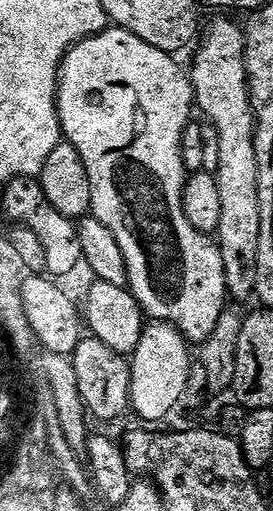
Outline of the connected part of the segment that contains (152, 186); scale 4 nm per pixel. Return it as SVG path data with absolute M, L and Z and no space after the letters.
M109 27L100 33L80 41L72 50L64 56L60 64L60 84L56 86L56 106L60 112L60 127L62 137L69 145L73 145L82 155L82 163L86 163L86 171L90 175L90 195L92 196L91 216L97 217L101 223L118 239L118 247L122 251L122 259L126 259L128 268L127 288L132 290L140 308L153 322L173 325L183 333L189 343L203 343L214 331L218 319L226 311L226 275L222 267L222 255L219 244L209 234L200 233L194 227L190 227L190 219L186 219L184 210L184 182L186 170L183 163L183 135L188 125L193 120L194 94L192 91L192 78L187 72L180 70L180 65L175 56L166 51L158 51L158 47L150 47L150 43L138 39L130 31L119 27Z

